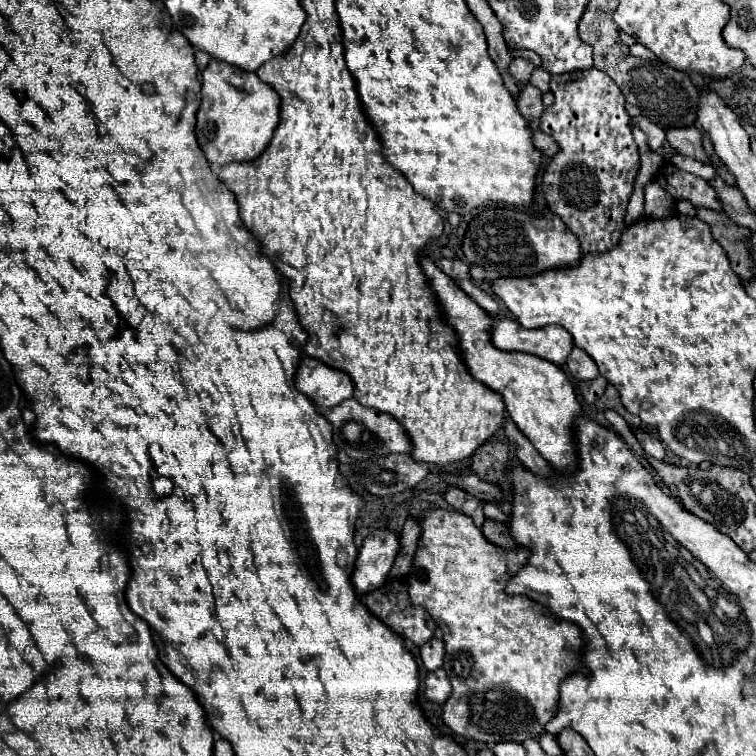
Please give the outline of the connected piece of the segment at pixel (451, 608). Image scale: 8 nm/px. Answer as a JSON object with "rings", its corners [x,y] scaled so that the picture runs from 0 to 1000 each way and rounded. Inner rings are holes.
{"rings":[[[579,672],[579,675],[569,675],[558,688],[558,709],[556,709],[556,720],[553,720],[553,728],[548,733],[548,749],[540,759],[540,770],[542,770],[542,791],[545,791],[545,799],[550,802],[561,802],[569,815],[577,820],[577,825],[585,831],[587,836],[587,852],[590,852],[590,868],[587,868],[587,886],[598,902],[598,918],[595,923],[590,926],[587,931],[587,942],[585,942],[585,950],[587,955],[603,968],[603,971],[611,971],[616,976],[624,976],[624,979],[632,979],[632,981],[640,981],[640,984],[659,984],[659,981],[693,981],[698,976],[714,976],[717,971],[722,971],[720,960],[735,947],[738,942],[738,929],[741,929],[741,905],[749,899],[749,894],[759,892],[759,889],[770,889],[778,894],[778,884],[772,881],[772,839],[770,833],[751,823],[751,820],[743,820],[738,815],[728,815],[722,807],[714,804],[712,796],[706,796],[704,791],[693,788],[693,786],[669,786],[669,772],[672,767],[690,751],[690,746],[696,743],[696,738],[701,735],[701,728],[698,725],[688,725],[688,722],[680,722],[677,728],[661,728],[661,722],[651,722],[651,717],[643,717],[638,701],[624,690],[624,685],[608,680],[608,677],[601,677],[601,675],[587,675],[587,672]]]}

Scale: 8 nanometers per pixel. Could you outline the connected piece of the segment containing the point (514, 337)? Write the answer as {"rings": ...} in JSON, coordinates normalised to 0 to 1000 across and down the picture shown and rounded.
{"rings":[[[659,423],[651,434],[651,455],[669,466],[698,466],[743,484],[759,460],[754,439],[741,431],[698,437],[683,423]]]}

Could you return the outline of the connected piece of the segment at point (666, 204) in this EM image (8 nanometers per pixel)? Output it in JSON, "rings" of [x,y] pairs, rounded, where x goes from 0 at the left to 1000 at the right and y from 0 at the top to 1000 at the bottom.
{"rings":[[[857,241],[852,246],[852,280],[857,288],[884,288],[894,283],[894,265],[881,257],[870,241]]]}

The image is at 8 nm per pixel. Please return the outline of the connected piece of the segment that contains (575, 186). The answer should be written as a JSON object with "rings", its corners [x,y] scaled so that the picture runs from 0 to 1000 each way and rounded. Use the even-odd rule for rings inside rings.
{"rings":[[[788,90],[730,101],[728,114],[735,127],[735,135],[720,146],[714,169],[741,190],[741,201],[722,220],[717,235],[725,275],[743,288],[743,294],[757,304],[757,310],[762,310],[770,333],[804,333],[817,325],[823,307],[831,302],[825,294],[828,272],[839,254],[839,238],[847,225],[844,193],[831,167],[833,153],[825,146],[825,127],[812,111],[812,106]]]}

